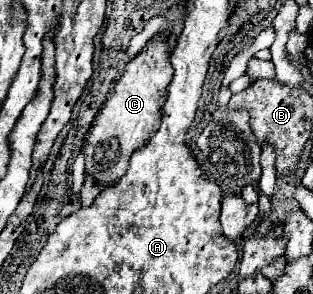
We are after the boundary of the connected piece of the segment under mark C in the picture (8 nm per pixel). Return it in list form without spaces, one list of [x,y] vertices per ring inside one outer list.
[[[152,38],[136,58],[132,58],[116,82],[112,96],[102,106],[96,116],[90,134],[86,138],[84,156],[86,156],[86,174],[94,176],[102,186],[114,184],[128,168],[128,160],[134,150],[144,146],[144,142],[152,136],[154,126],[158,124],[160,106],[164,102],[166,86],[172,80],[172,64],[170,64],[170,42],[168,38]]]

